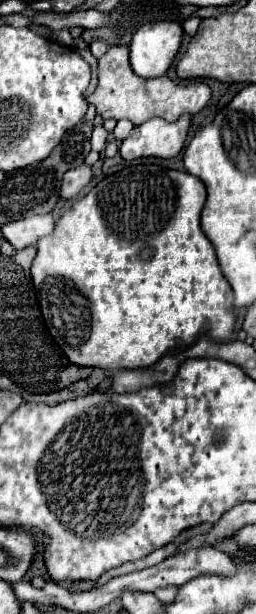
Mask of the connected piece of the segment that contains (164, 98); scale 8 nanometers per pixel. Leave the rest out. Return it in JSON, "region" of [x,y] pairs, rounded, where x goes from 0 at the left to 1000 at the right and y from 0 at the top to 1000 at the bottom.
{"region":[[[488,73],[426,77],[426,83],[387,96],[379,122],[379,145],[340,158],[340,164],[379,174],[395,194],[504,194],[520,204],[551,204],[598,191],[691,197],[707,187],[770,187],[824,158],[824,145],[801,135],[699,138],[645,122],[605,129],[535,125],[504,106],[504,80]]]}

